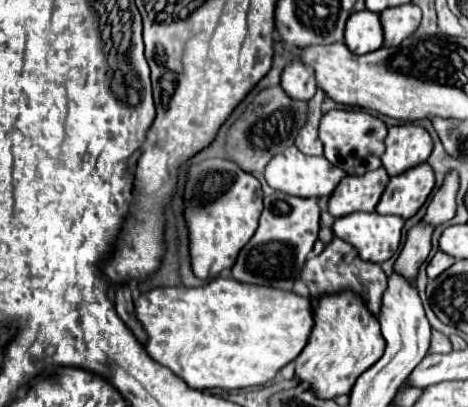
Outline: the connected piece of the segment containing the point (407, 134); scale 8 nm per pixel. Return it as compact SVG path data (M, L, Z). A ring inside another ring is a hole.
M398 125L388 129L386 151L382 155L382 167L388 175L398 175L414 165L424 163L432 153L432 137L424 127Z

